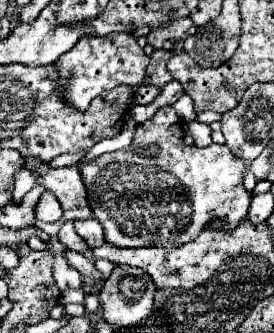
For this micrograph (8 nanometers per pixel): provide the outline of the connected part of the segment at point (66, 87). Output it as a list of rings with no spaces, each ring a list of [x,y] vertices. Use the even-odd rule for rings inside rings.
[[[111,33],[105,37],[93,35],[87,39],[81,39],[71,51],[67,51],[63,57],[57,59],[57,63],[55,63],[55,69],[59,75],[57,91],[65,105],[69,105],[77,111],[87,111],[91,101],[97,95],[101,95],[103,91],[115,89],[117,85],[127,85],[127,87],[135,89],[135,91],[131,91],[131,105],[129,105],[129,109],[131,109],[135,105],[133,97],[135,97],[137,89],[143,85],[147,65],[149,65],[149,57],[145,55],[145,51],[137,45],[137,41],[129,33]]]

